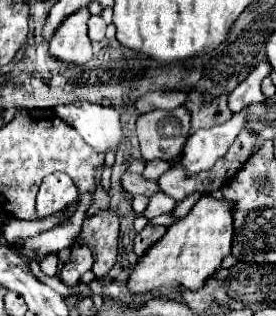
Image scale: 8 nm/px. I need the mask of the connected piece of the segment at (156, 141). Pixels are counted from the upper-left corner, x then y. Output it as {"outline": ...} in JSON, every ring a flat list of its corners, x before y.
{"outline":[[183,105,173,111,149,111,137,119,137,137,145,161,171,161,183,153,191,129,191,113]]}

